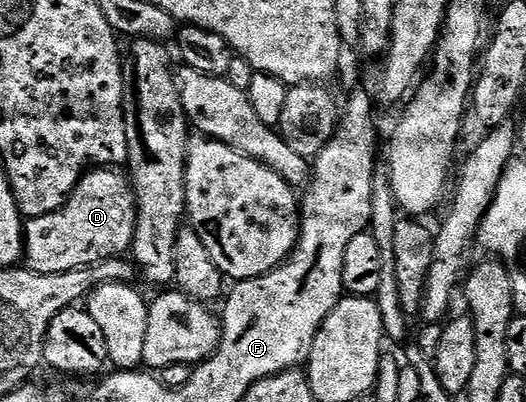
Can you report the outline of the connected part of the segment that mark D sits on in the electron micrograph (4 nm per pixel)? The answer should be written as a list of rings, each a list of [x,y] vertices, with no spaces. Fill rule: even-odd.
[[[94,168],[82,175],[76,189],[56,212],[44,216],[25,219],[24,222],[24,262],[32,272],[55,274],[72,272],[76,268],[94,266],[109,258],[121,258],[134,245],[138,205],[134,199],[134,187],[130,179],[118,168]]]

